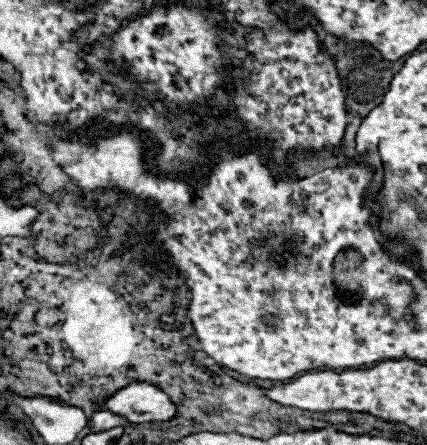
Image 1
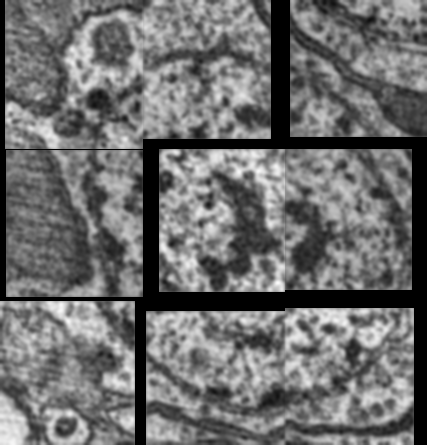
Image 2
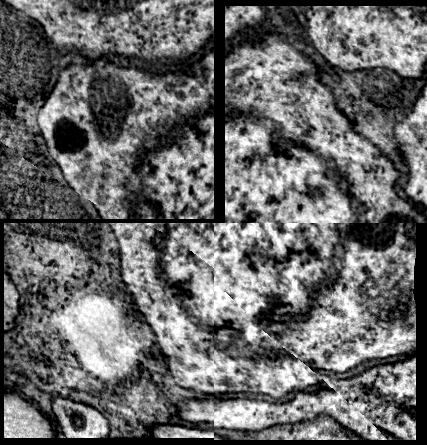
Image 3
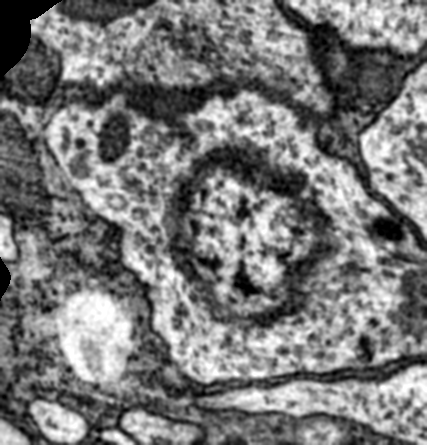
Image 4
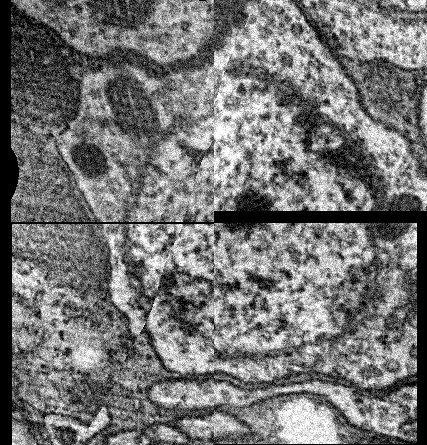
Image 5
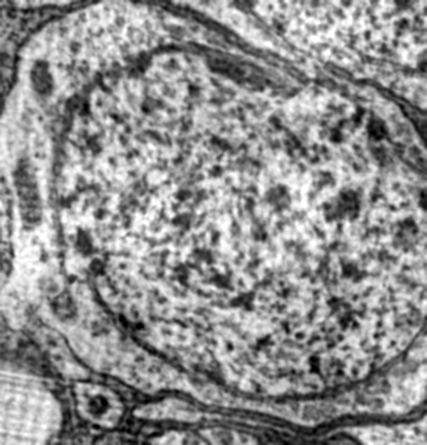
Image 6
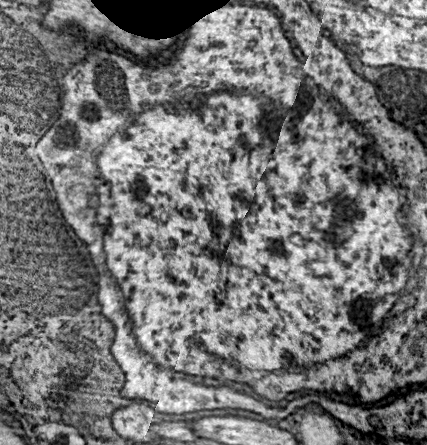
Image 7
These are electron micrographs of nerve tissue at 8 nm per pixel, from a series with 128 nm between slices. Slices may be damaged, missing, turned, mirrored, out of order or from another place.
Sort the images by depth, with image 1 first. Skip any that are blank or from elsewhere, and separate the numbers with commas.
1, 4, 3, 5, 7, 2, 6

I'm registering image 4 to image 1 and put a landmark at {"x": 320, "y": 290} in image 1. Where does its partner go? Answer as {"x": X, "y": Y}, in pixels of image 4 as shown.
{"x": 296, "y": 282}

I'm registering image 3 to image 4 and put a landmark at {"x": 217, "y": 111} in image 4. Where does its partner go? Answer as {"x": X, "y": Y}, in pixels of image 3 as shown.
{"x": 202, "y": 101}

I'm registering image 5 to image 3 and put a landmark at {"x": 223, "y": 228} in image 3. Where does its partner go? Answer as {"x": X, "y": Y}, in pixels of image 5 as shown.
{"x": 247, "y": 237}

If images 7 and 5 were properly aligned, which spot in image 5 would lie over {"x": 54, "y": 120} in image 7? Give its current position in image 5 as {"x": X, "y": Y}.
{"x": 70, "y": 116}

